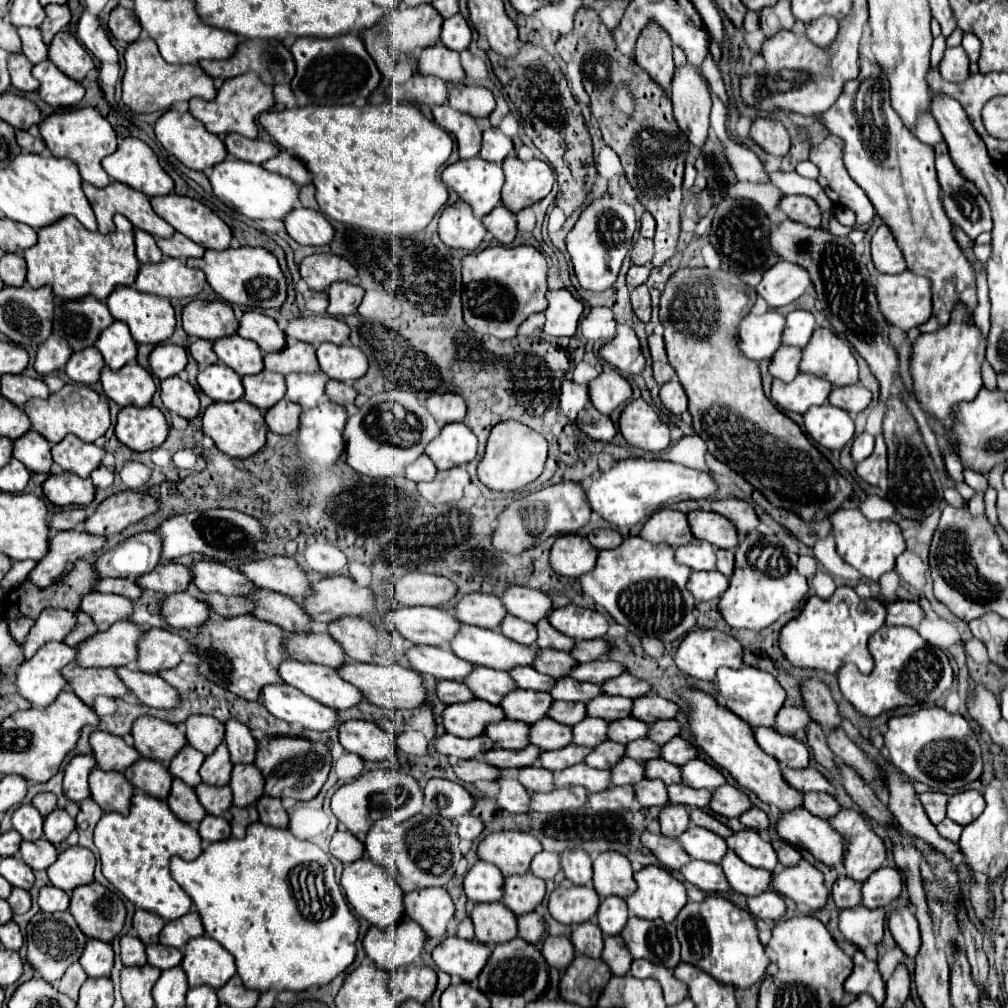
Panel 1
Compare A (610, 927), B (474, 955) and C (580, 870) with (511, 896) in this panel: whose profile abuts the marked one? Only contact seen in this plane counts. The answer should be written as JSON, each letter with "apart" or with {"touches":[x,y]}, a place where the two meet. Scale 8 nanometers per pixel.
{"A":"apart","B":"apart","C":"apart"}

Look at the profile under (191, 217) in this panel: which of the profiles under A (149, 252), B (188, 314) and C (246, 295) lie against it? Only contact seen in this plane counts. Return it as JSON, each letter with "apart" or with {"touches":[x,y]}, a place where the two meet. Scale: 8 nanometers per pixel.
{"A":"apart","B":"apart","C":{"touches":[218,250]}}

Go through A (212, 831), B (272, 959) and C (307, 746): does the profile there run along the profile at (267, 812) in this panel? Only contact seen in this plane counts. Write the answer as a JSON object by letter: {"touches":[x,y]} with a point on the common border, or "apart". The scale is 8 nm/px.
{"A":"apart","B":{"touches":[273,826]},"C":{"touches":[274,796]}}

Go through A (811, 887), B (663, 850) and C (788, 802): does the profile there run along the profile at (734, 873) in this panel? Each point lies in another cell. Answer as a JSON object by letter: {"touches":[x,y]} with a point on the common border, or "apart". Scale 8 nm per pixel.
{"A":{"touches":[772,880]},"B":"apart","C":"apart"}

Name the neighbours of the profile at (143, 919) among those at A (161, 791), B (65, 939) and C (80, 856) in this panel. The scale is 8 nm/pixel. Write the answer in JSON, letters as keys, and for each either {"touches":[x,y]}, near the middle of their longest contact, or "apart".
{"A":"apart","B":"apart","C":"apart"}

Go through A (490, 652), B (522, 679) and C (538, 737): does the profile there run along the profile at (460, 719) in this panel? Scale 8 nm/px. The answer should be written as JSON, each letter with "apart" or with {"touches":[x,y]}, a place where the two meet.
{"A":"apart","B":"apart","C":"apart"}

